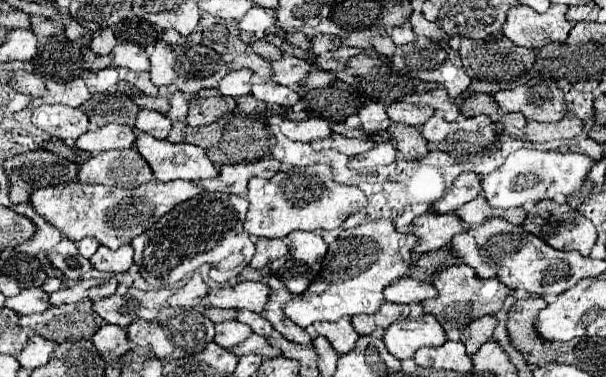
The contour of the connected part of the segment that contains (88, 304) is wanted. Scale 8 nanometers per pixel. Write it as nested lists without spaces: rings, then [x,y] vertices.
[[[83,298],[75,304],[61,304],[49,306],[41,314],[21,316],[21,326],[33,328],[39,336],[51,342],[65,342],[65,340],[81,340],[91,338],[105,320],[93,310],[91,298]]]

